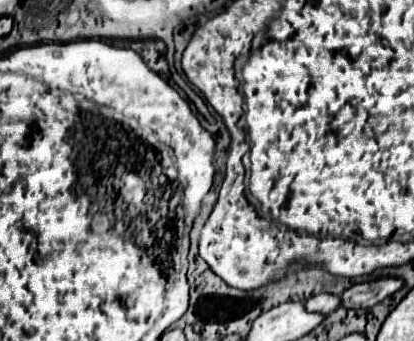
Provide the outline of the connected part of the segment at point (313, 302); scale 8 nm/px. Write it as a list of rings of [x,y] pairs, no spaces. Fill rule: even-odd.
[[[320,293],[320,295],[314,295],[306,301],[306,307],[310,311],[318,311],[322,315],[328,315],[332,309],[338,309],[340,307],[340,297],[338,295],[332,295],[332,293]]]

